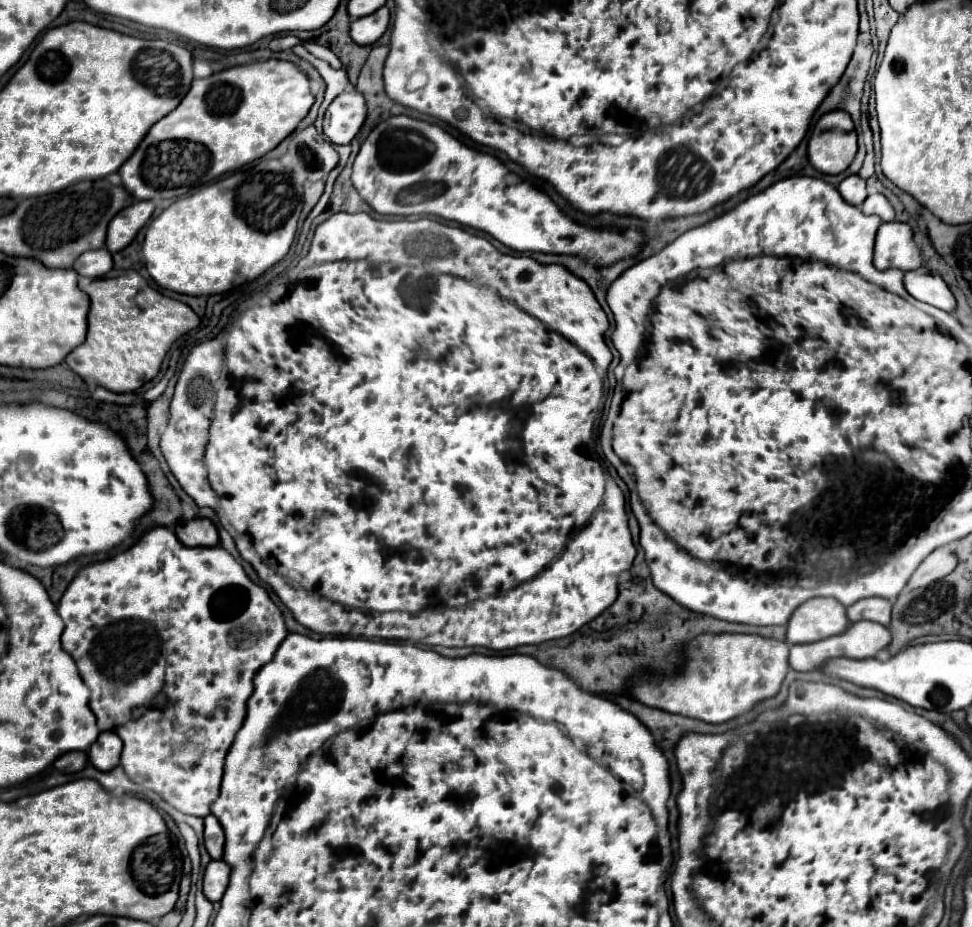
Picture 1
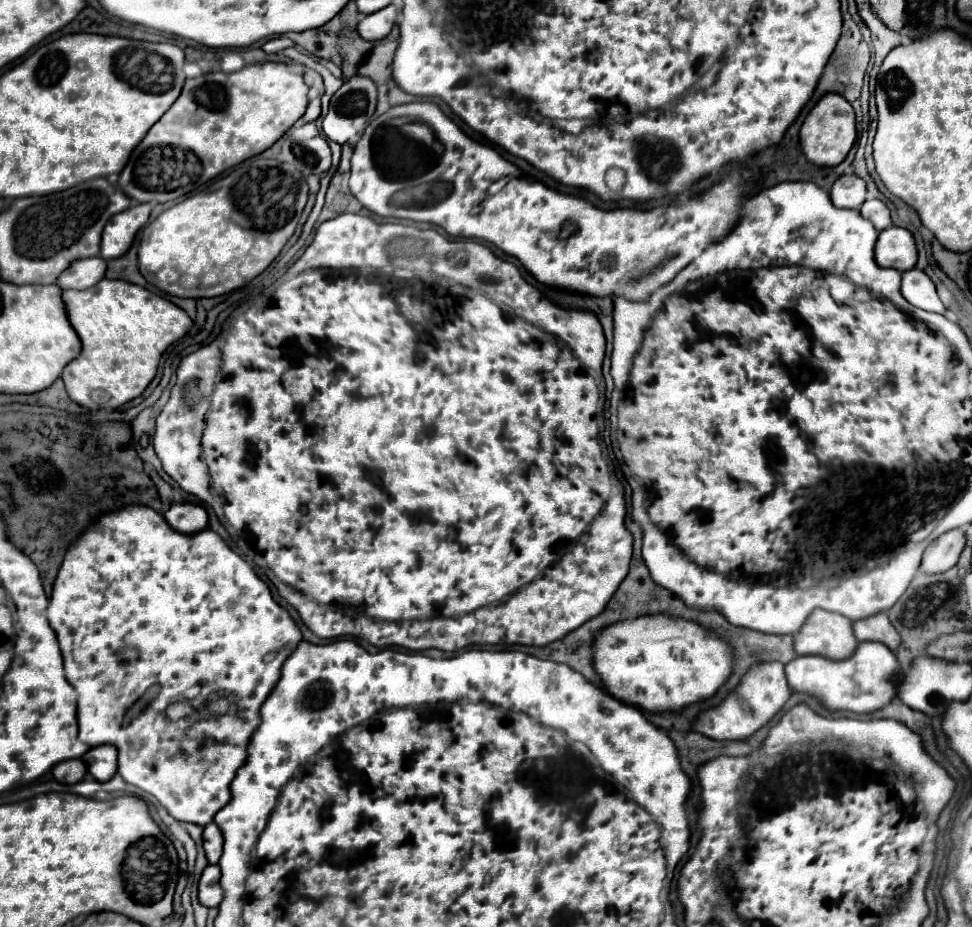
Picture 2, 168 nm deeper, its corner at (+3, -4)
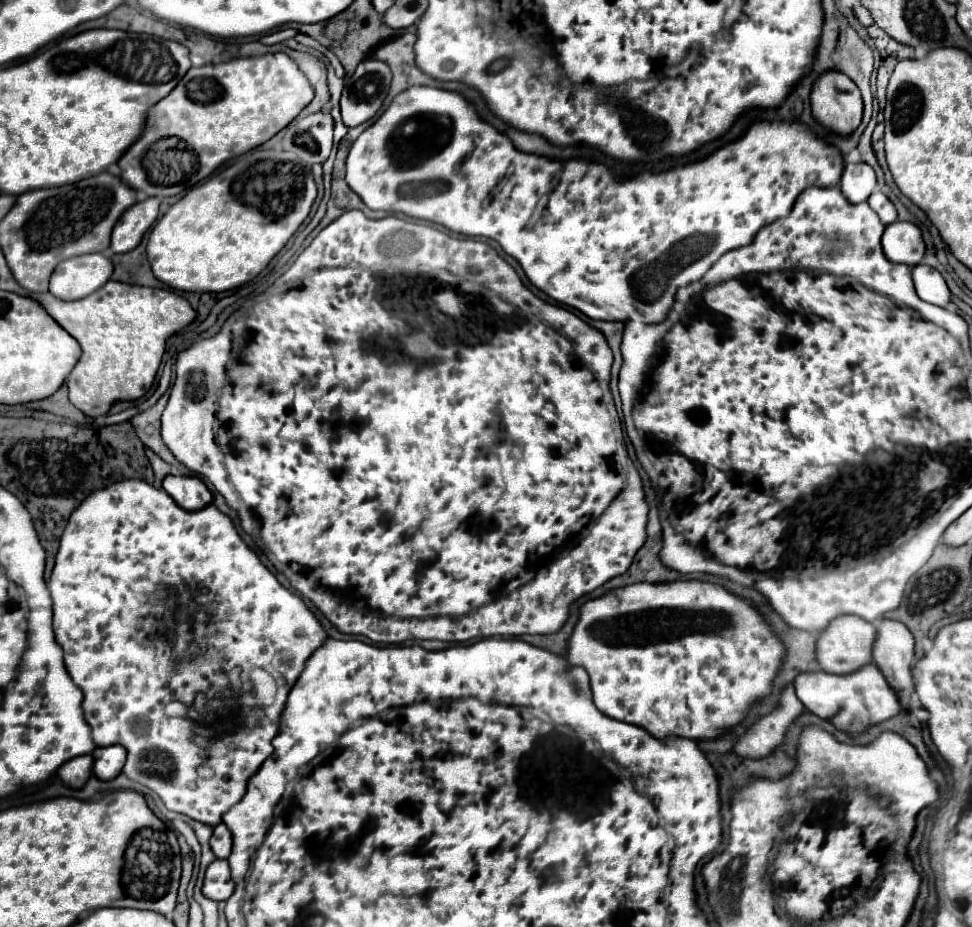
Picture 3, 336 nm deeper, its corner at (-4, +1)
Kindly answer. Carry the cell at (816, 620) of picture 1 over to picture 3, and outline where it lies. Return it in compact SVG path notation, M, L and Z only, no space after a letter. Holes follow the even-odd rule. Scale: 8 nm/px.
M855 616L835 618L835 622L831 622L831 626L827 626L827 630L819 634L819 640L817 640L817 660L821 670L827 670L827 674L853 674L859 668L871 664L875 636L877 636L875 626L869 622L863 622L861 618L855 618Z

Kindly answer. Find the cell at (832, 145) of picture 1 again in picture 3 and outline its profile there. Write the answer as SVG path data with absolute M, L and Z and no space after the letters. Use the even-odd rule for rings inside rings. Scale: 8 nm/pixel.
M837 70L823 72L811 88L813 116L833 132L851 134L863 114L863 100L855 82Z

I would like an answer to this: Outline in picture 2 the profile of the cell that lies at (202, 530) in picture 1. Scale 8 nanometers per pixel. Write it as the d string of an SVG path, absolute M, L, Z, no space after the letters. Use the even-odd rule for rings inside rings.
M174 503L166 513L164 513L168 525L184 535L194 535L204 529L208 529L208 513L200 505L192 503Z

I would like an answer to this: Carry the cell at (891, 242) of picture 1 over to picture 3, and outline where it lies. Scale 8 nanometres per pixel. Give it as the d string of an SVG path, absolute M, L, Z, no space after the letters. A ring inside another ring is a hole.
M893 222L883 232L883 252L887 260L915 266L923 260L925 242L921 230L911 222Z

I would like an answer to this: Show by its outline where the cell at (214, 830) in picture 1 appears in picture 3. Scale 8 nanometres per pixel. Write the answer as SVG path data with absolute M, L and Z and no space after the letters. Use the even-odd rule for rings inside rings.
M223 822L215 826L213 838L211 838L211 848L217 858L229 858L229 854L231 854L231 832Z

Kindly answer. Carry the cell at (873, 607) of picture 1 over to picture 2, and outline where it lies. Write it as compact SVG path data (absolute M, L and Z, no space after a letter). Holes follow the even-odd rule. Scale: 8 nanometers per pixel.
M876 613L866 619L858 619L852 623L852 629L858 641L862 639L880 641L886 647L890 647L892 651L896 651L896 647L900 645L900 635L896 635L896 629L892 627L886 613Z

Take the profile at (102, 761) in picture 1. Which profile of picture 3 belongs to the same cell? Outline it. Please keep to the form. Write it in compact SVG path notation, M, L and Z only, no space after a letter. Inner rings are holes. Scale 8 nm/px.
M123 746L95 748L93 758L95 758L93 774L99 780L113 780L115 776L121 774L121 768L123 768L125 758L127 758L127 750L123 750Z

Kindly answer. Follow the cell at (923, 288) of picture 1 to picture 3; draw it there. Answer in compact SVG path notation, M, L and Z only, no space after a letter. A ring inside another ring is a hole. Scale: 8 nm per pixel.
M927 264L913 266L913 282L915 282L917 296L929 304L945 306L951 298L951 292L949 292L943 276Z

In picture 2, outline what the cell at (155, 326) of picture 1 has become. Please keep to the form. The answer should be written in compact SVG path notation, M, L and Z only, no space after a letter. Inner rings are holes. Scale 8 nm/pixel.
M104 277L98 285L80 293L82 297L74 299L72 291L64 291L66 311L72 327L82 339L82 351L64 367L62 381L70 399L78 405L84 405L92 411L116 409L142 395L142 391L156 377L162 353L174 341L182 339L194 321L186 311L168 299L122 279Z

